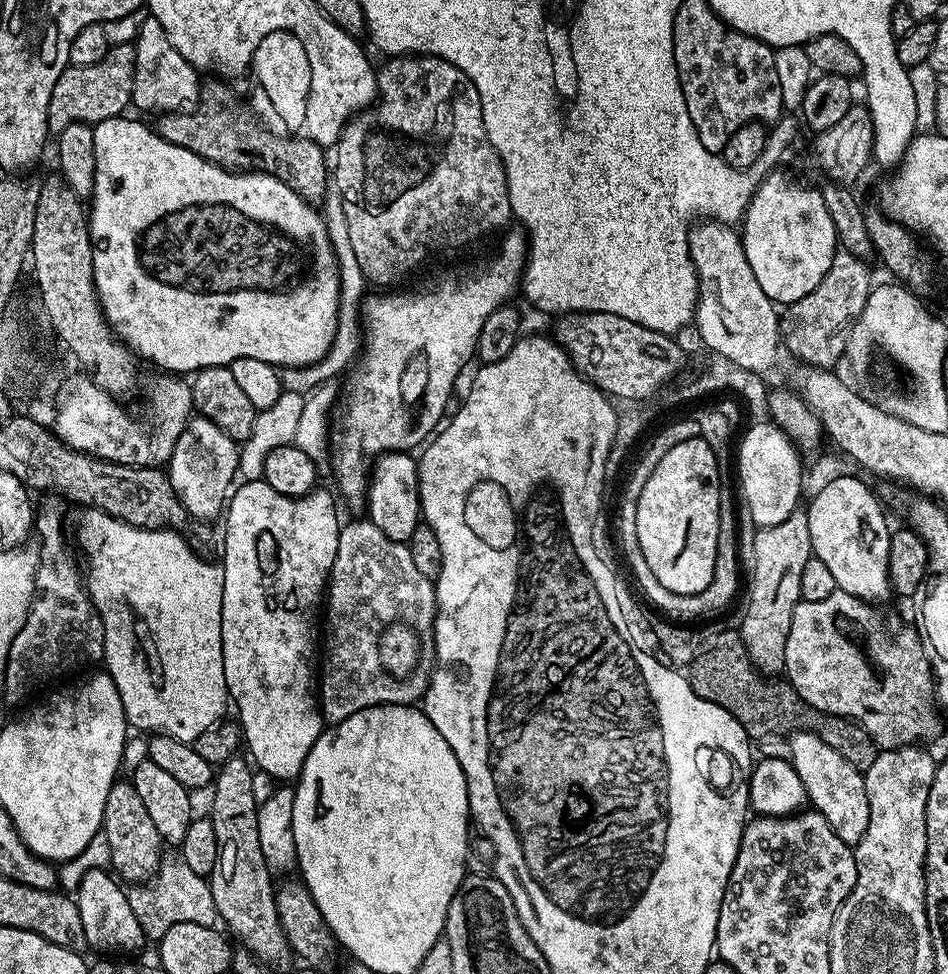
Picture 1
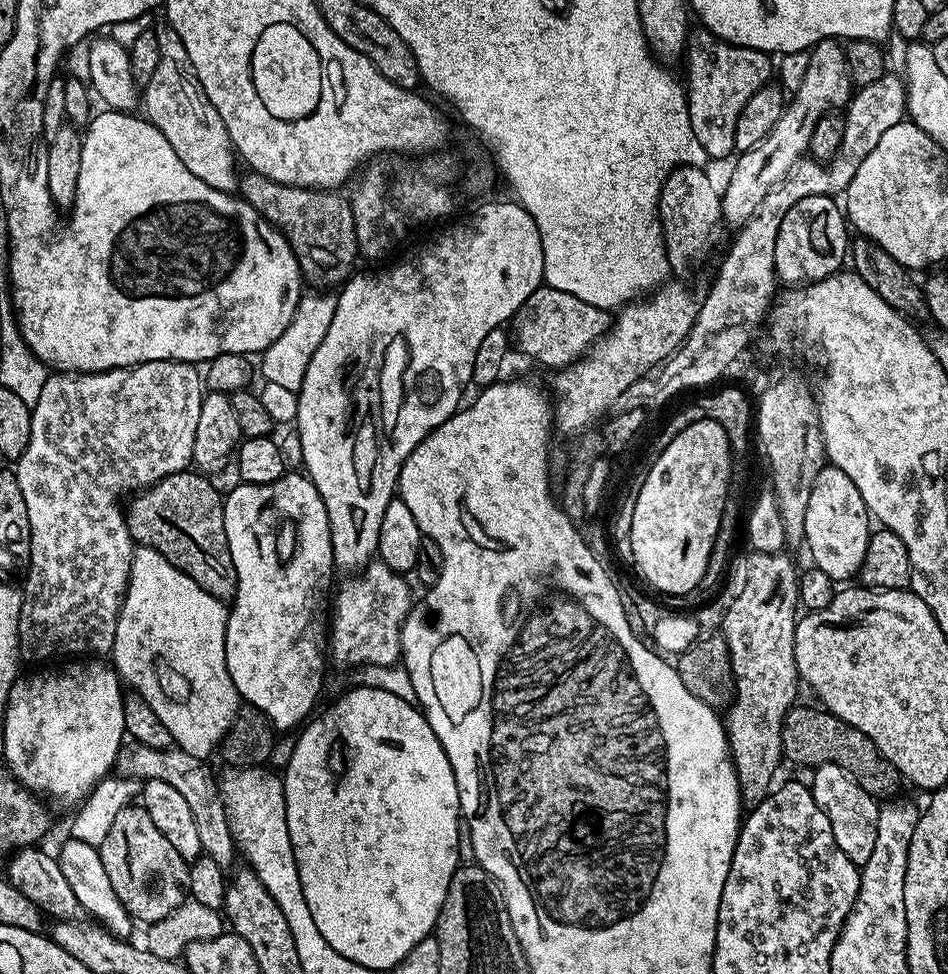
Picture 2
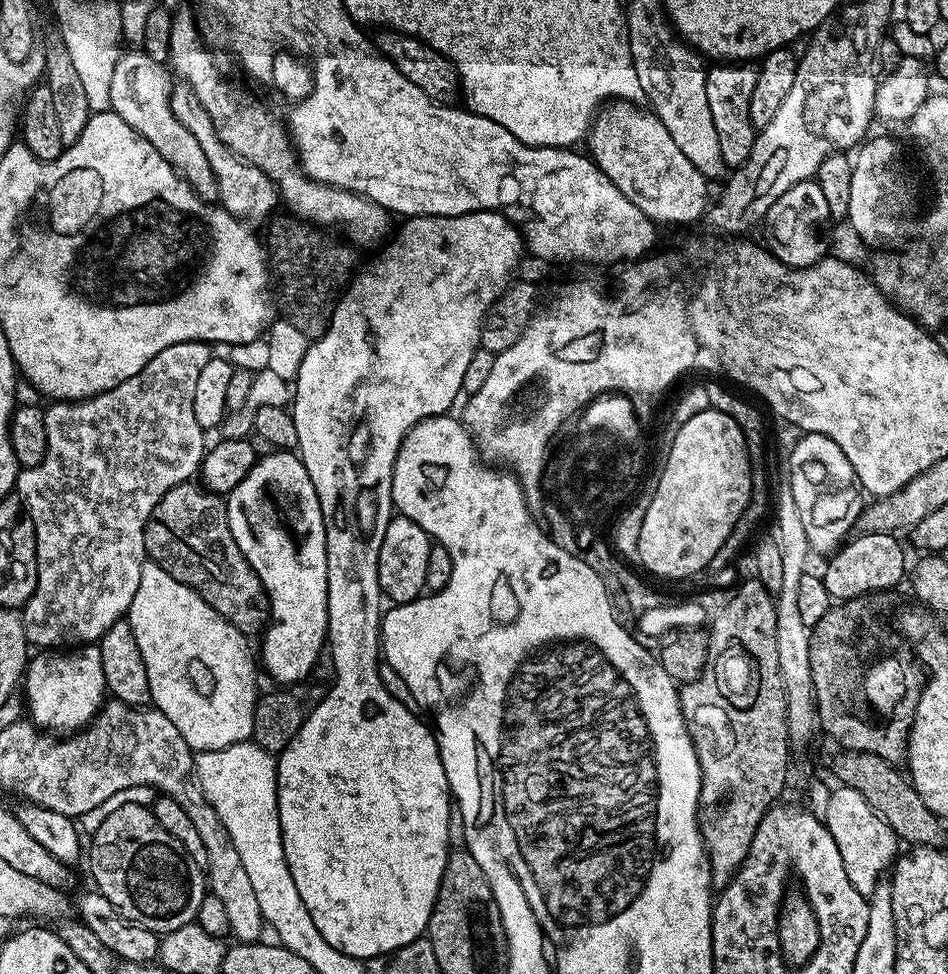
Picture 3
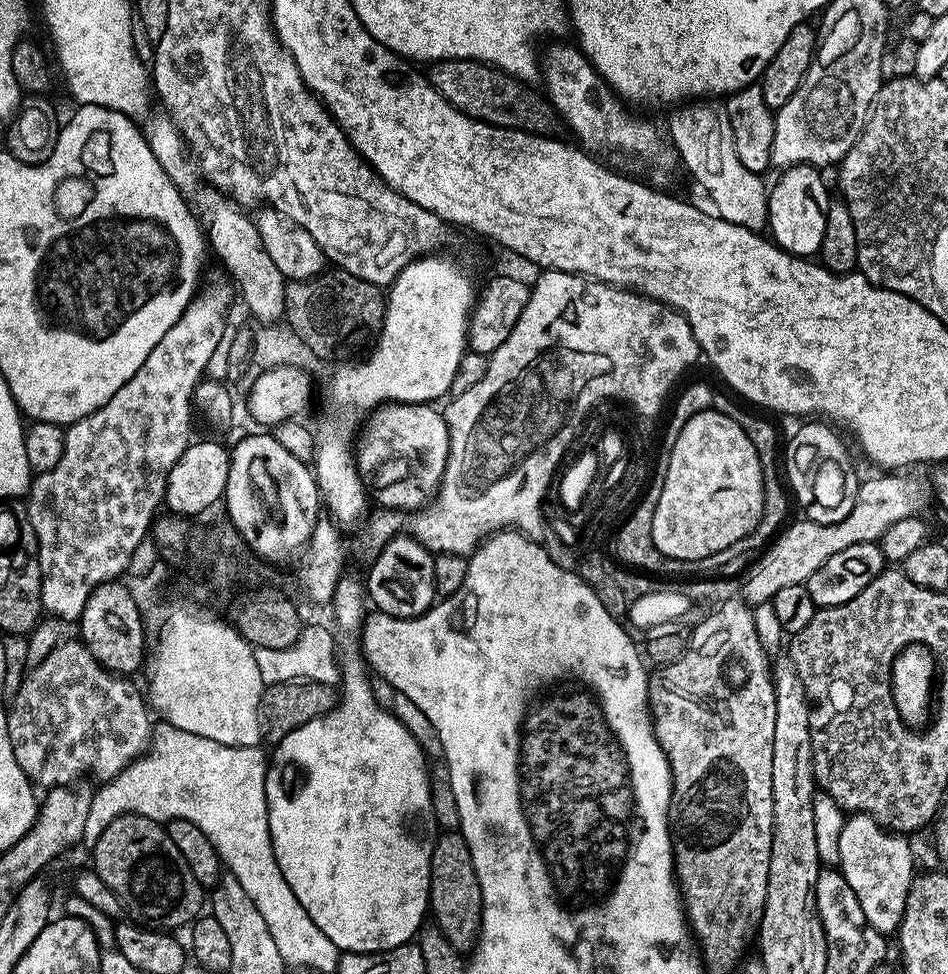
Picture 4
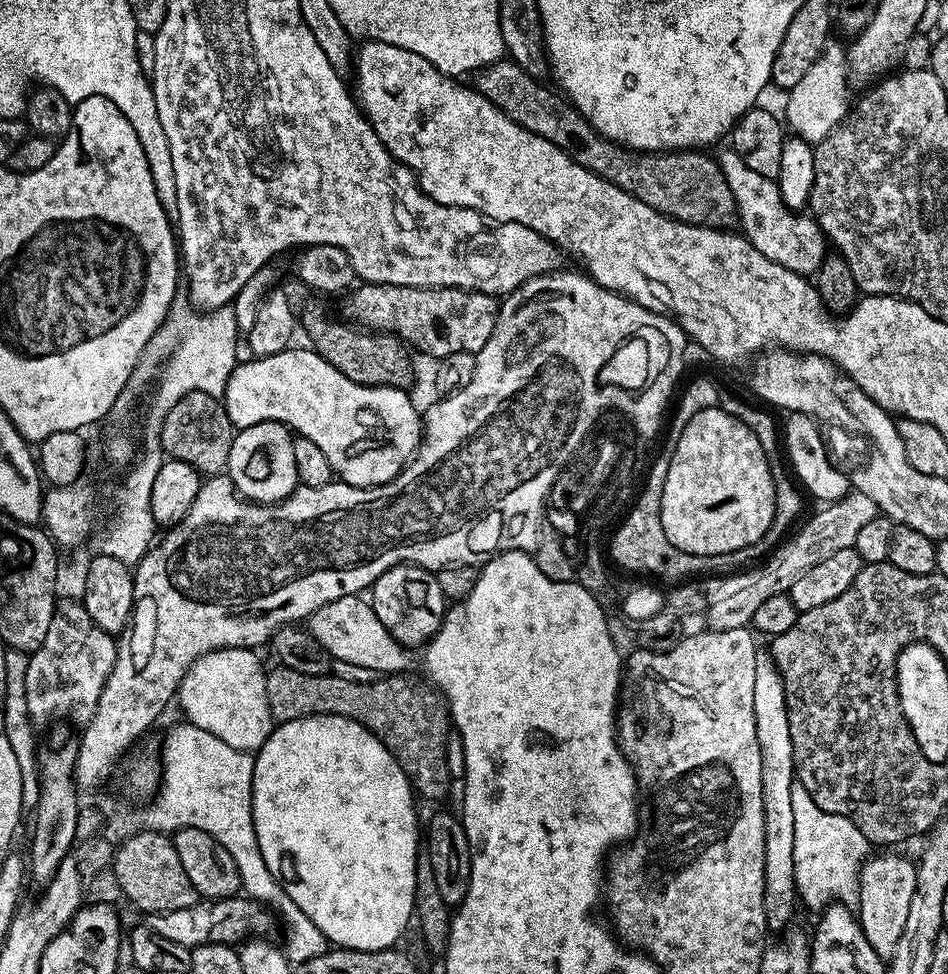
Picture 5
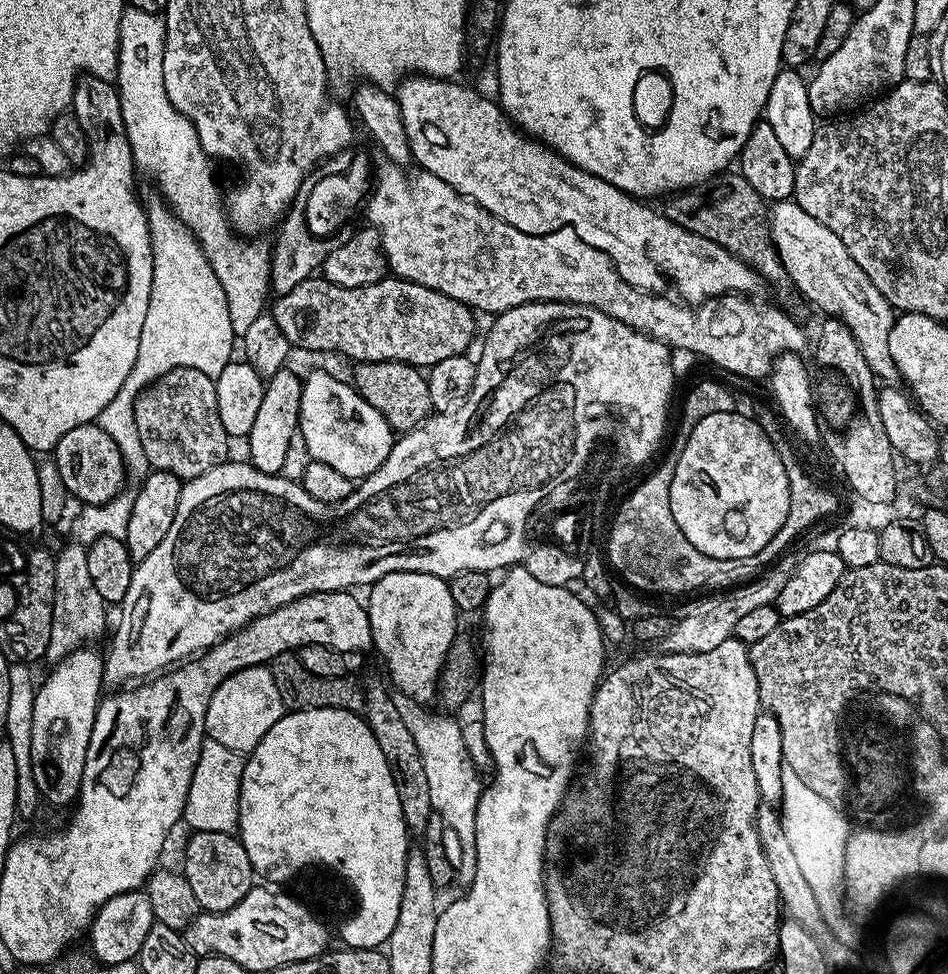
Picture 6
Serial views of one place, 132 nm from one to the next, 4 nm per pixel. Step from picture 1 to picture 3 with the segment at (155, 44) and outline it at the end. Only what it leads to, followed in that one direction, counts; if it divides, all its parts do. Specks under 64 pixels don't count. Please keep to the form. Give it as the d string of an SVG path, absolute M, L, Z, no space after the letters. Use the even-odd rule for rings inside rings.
M180 82L172 90L172 109L174 118L194 134L198 140L198 146L202 146L202 154L206 154L206 162L210 162L210 170L214 172L216 185L218 186L218 204L224 208L234 218L238 218L242 223L249 226L256 224L267 225L269 223L268 215L275 210L278 205L278 193L273 185L272 179L258 166L248 164L240 156L236 156L231 150L223 144L214 130L214 122L210 122L210 114L198 102L194 90L187 84ZM268 220L268 221L267 221Z

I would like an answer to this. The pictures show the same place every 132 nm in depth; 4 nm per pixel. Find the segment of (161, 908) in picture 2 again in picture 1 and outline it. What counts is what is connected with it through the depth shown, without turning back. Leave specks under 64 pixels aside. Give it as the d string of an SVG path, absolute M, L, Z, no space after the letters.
M117 782L112 785L110 794L106 794L106 810L102 834L110 846L110 868L121 881L128 880L129 885L142 884L152 879L162 863L160 848L162 841L158 830L154 830L154 821L146 811L146 805L138 790L130 782Z

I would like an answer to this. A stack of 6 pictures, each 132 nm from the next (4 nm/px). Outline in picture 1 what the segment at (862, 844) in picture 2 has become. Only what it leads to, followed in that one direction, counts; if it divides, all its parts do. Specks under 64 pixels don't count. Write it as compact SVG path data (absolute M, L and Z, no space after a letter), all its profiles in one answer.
M809 732L792 733L787 744L787 755L798 778L802 778L802 786L808 795L807 803L820 812L822 818L826 818L830 830L834 830L842 842L855 846L866 834L866 826L870 826L870 802L866 798L863 771L850 766L850 762L846 762L838 750L826 746L822 738Z

